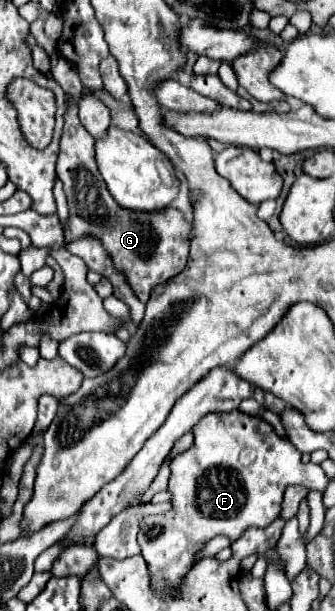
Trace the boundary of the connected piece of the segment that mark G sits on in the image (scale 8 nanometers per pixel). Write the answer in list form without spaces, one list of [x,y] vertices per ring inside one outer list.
[[[69,97],[65,111],[65,125],[61,135],[61,151],[57,161],[57,177],[63,181],[63,191],[69,201],[69,221],[63,225],[65,241],[75,241],[87,233],[99,237],[103,247],[113,257],[117,269],[123,269],[135,295],[147,303],[155,285],[181,273],[189,257],[191,225],[179,209],[165,209],[157,213],[133,213],[115,203],[109,195],[105,181],[95,165],[95,139],[79,123],[77,103]]]

